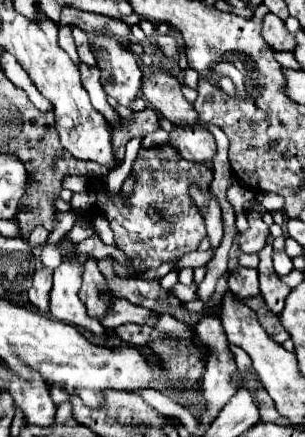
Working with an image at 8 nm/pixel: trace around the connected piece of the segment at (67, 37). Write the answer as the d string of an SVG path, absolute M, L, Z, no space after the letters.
M61 26L61 28L59 28L59 44L61 44L61 48L69 54L69 58L71 58L75 64L81 64L81 62L79 62L79 56L77 56L77 50L75 50L73 36L71 36L71 26Z

